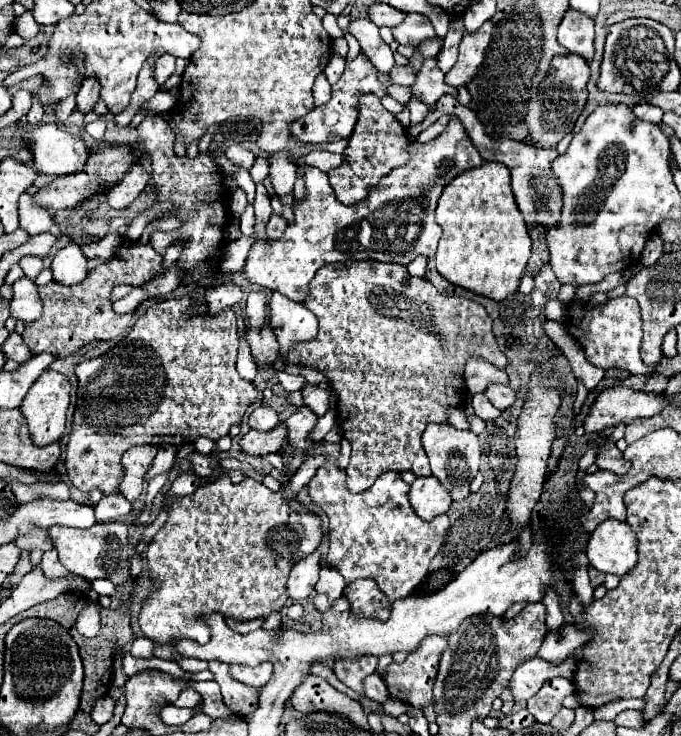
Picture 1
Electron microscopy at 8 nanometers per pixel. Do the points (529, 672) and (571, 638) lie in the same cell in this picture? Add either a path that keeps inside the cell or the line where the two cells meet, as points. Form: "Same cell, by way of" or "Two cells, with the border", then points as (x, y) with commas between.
Two cells, with the border (538, 657), (550, 662), (552, 665), (560, 665), (568, 657), (572, 657)

